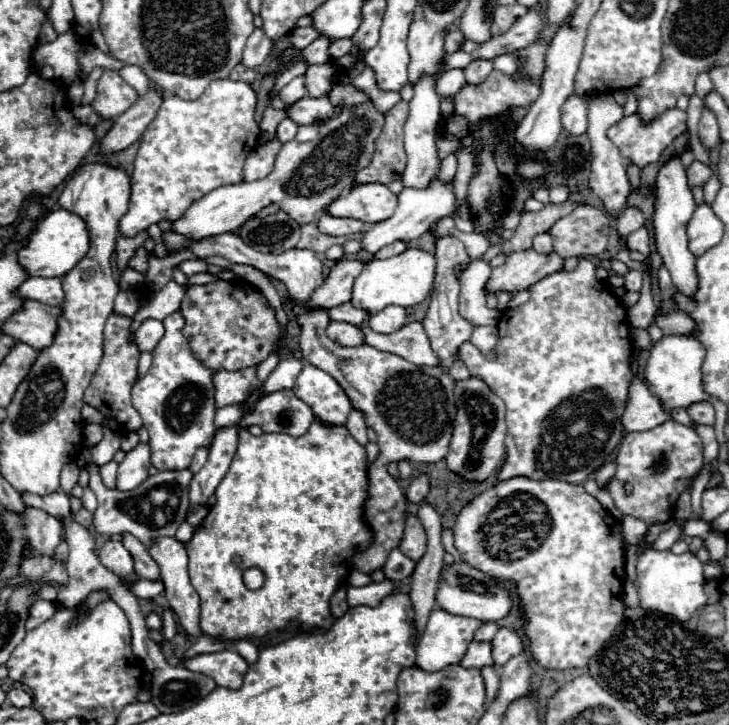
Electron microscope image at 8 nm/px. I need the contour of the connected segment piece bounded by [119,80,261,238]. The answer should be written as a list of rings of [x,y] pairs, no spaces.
[[[215,80],[207,86],[207,90],[197,100],[183,100],[179,96],[167,96],[155,120],[147,126],[141,136],[141,144],[137,150],[135,184],[131,176],[131,204],[127,214],[119,220],[119,234],[125,238],[133,238],[139,232],[145,232],[151,224],[159,220],[175,220],[181,218],[191,202],[203,198],[211,190],[227,184],[237,184],[243,180],[243,162],[251,150],[257,148],[257,138],[261,130],[255,122],[255,92],[247,82],[233,80]]]

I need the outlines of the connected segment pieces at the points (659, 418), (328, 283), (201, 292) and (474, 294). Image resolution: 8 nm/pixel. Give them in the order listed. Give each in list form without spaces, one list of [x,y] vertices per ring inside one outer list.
[[[633,364],[633,386],[631,386],[631,398],[629,404],[623,412],[623,428],[625,432],[643,432],[643,430],[651,430],[659,424],[663,424],[665,420],[671,420],[671,414],[667,414],[663,410],[663,406],[659,404],[659,400],[649,392],[649,388],[637,378],[637,364]]]
[[[339,260],[323,284],[313,292],[307,306],[319,306],[323,310],[331,306],[341,306],[351,300],[353,280],[359,276],[363,264],[357,260]]]
[[[221,280],[207,286],[191,286],[181,300],[181,312],[185,316],[183,334],[191,350],[211,370],[235,372],[261,364],[277,344],[283,344],[273,308],[251,284]]]
[[[477,258],[477,260],[471,260],[469,266],[463,270],[461,274],[461,292],[459,292],[459,314],[469,320],[473,326],[481,326],[481,324],[489,324],[489,322],[497,322],[499,320],[499,310],[489,310],[485,306],[487,302],[487,282],[491,278],[491,266],[489,262]]]

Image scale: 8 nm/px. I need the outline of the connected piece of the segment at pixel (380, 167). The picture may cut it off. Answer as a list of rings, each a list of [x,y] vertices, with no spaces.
[[[399,100],[391,110],[385,112],[385,124],[375,140],[375,152],[367,168],[355,174],[353,186],[379,182],[389,184],[395,178],[401,180],[405,170],[405,150],[403,150],[403,124],[409,114],[409,104]]]

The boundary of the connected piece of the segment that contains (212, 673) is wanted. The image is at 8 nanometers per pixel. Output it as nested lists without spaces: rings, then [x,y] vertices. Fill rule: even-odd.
[[[221,650],[213,654],[199,654],[191,660],[183,662],[185,668],[191,672],[205,674],[215,680],[217,686],[239,690],[243,684],[243,676],[249,668],[249,664],[235,652],[235,650]]]

